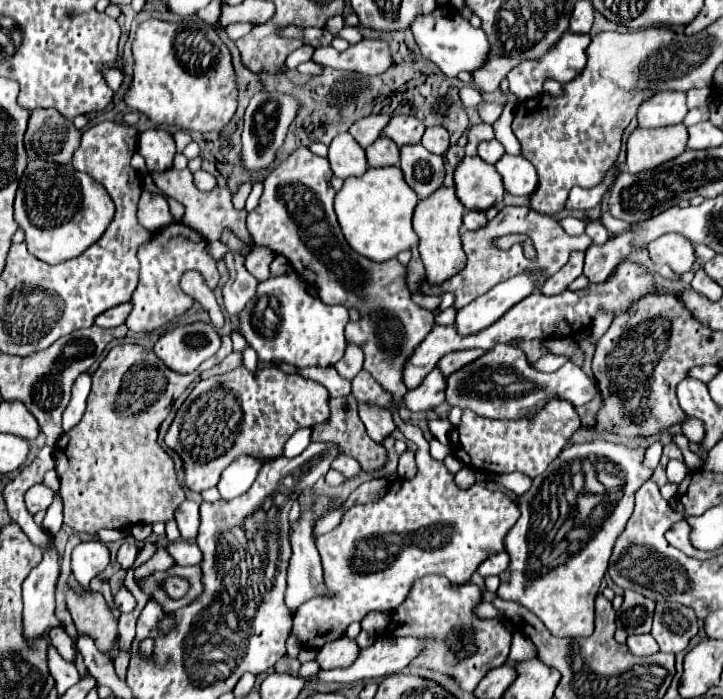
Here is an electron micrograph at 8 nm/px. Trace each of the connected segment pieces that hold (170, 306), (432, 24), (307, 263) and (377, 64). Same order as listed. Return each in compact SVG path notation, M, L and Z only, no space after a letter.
M172 223L156 231L148 243L138 247L138 261L140 281L130 301L132 311L124 321L124 325L134 333L154 331L164 323L172 321L174 317L186 313L194 305L194 299L180 289L180 279L186 271L198 271L212 291L218 287L220 281L216 259L208 255L208 241L184 223Z
M438 5L430 15L418 15L412 21L410 31L422 55L440 67L446 77L456 77L460 71L474 71L480 63L484 63L484 55L488 55L484 31L472 27L452 5Z
M298 147L264 179L260 203L248 213L248 231L256 247L268 247L288 257L294 271L318 289L326 305L342 305L360 313L358 321L346 325L346 341L364 351L364 371L392 395L394 403L400 403L408 391L402 379L404 365L436 325L434 313L412 301L406 285L408 269L398 259L376 263L348 247L332 207L336 191L330 187L330 179L328 159L314 155L308 147Z
M362 39L356 45L350 45L344 53L338 53L332 47L314 49L316 63L322 63L332 69L354 71L362 75L380 75L392 65L392 53L386 41Z

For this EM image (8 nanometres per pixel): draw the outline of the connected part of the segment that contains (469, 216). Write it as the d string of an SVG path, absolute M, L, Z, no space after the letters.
M466 211L464 213L464 229L474 231L474 229L480 229L484 225L486 225L484 211Z

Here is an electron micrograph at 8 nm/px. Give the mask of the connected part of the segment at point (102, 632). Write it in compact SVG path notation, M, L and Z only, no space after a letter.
M70 589L66 601L78 635L92 637L102 653L110 651L118 635L118 621L114 619L114 613L106 605L104 597L100 593L92 593L92 595L84 593L82 597L78 597Z

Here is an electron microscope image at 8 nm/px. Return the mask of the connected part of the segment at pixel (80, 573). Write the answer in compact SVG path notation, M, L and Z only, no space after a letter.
M86 541L74 547L72 551L72 573L76 581L88 589L90 581L106 569L110 561L108 549L102 541Z

